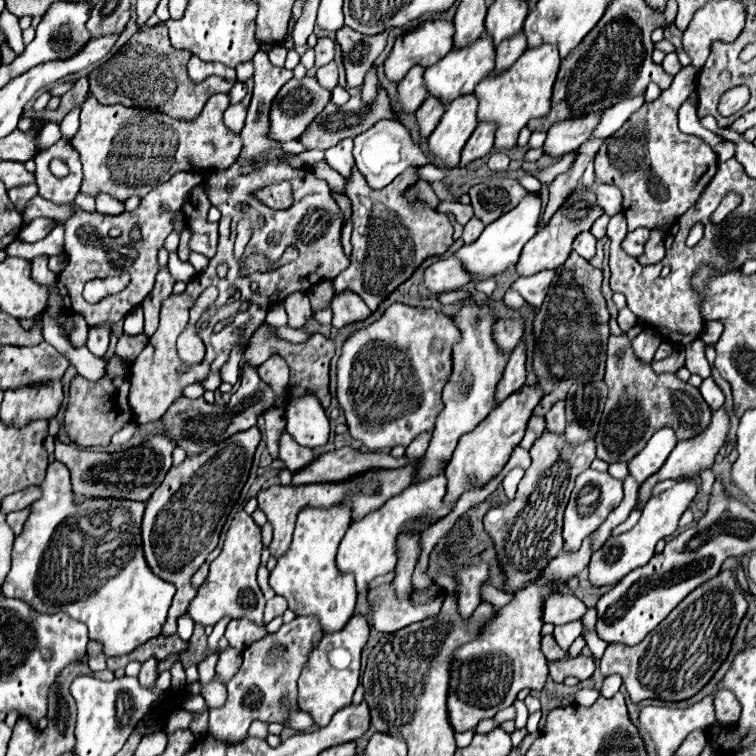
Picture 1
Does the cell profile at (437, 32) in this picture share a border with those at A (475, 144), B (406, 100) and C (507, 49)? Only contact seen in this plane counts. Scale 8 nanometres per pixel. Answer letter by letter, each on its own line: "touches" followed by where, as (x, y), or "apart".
A: apart
B: touches (412, 67)
C: apart

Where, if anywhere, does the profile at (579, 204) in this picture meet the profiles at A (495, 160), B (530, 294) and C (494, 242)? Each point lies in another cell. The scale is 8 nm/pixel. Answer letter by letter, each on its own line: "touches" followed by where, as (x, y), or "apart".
A: apart
B: touches (537, 272)
C: touches (525, 244)

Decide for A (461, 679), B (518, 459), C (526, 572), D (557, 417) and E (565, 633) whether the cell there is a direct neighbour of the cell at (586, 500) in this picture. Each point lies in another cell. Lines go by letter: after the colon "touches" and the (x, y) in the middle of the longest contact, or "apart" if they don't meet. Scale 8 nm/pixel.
A: touches (579, 546)
B: apart
C: touches (565, 506)
D: apart
E: apart

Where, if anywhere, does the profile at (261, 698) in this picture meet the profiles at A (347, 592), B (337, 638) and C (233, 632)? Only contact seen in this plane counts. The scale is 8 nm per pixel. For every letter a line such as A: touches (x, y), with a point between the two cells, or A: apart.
A: touches (315, 617)
B: touches (309, 654)
C: touches (256, 641)

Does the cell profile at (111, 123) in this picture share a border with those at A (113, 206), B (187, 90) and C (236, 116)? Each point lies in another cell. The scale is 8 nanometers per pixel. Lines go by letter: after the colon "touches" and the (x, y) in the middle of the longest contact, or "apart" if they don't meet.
A: touches (111, 195)
B: touches (155, 110)
C: touches (225, 122)

